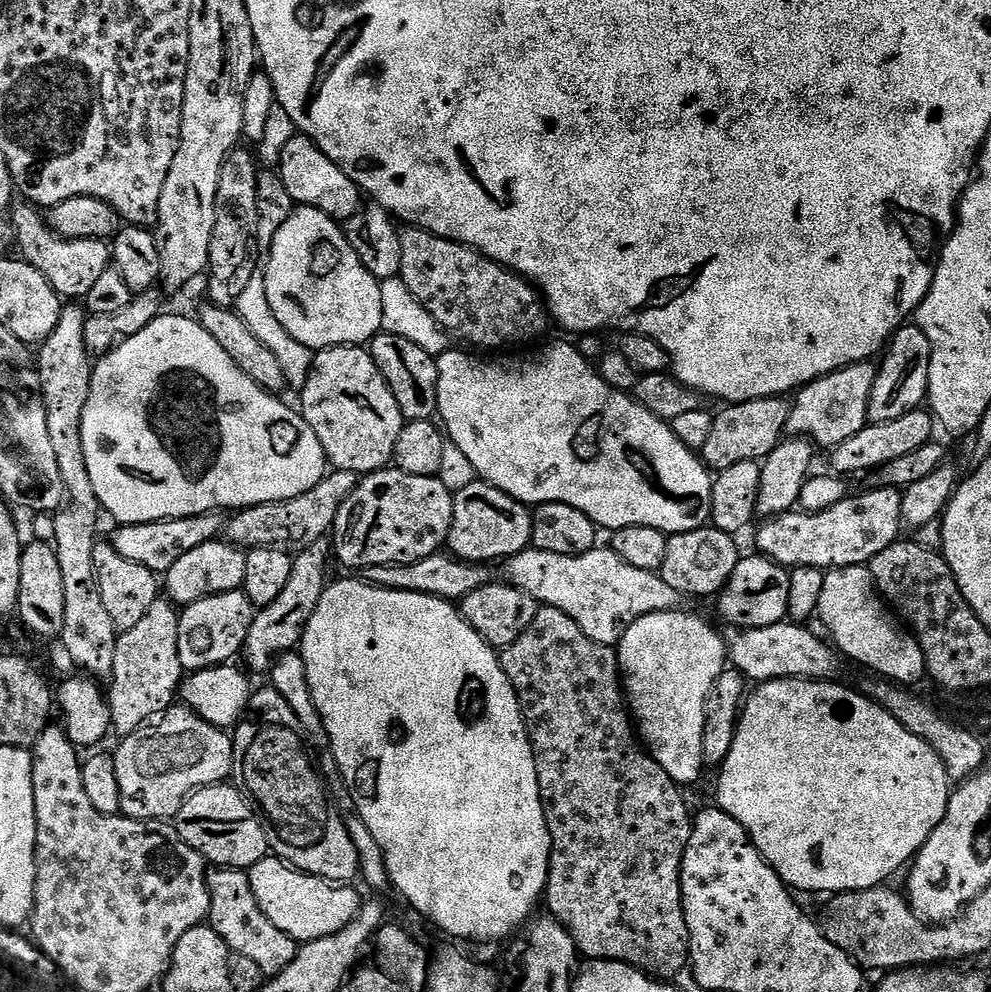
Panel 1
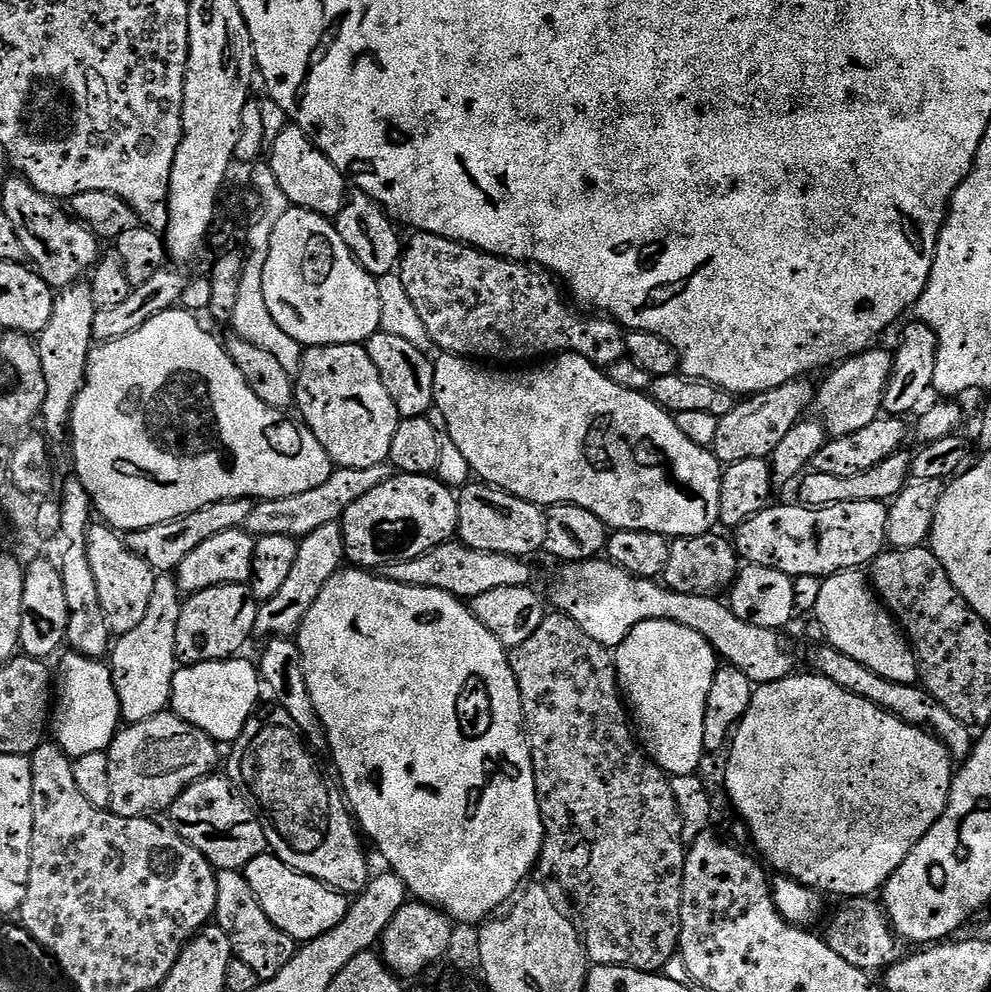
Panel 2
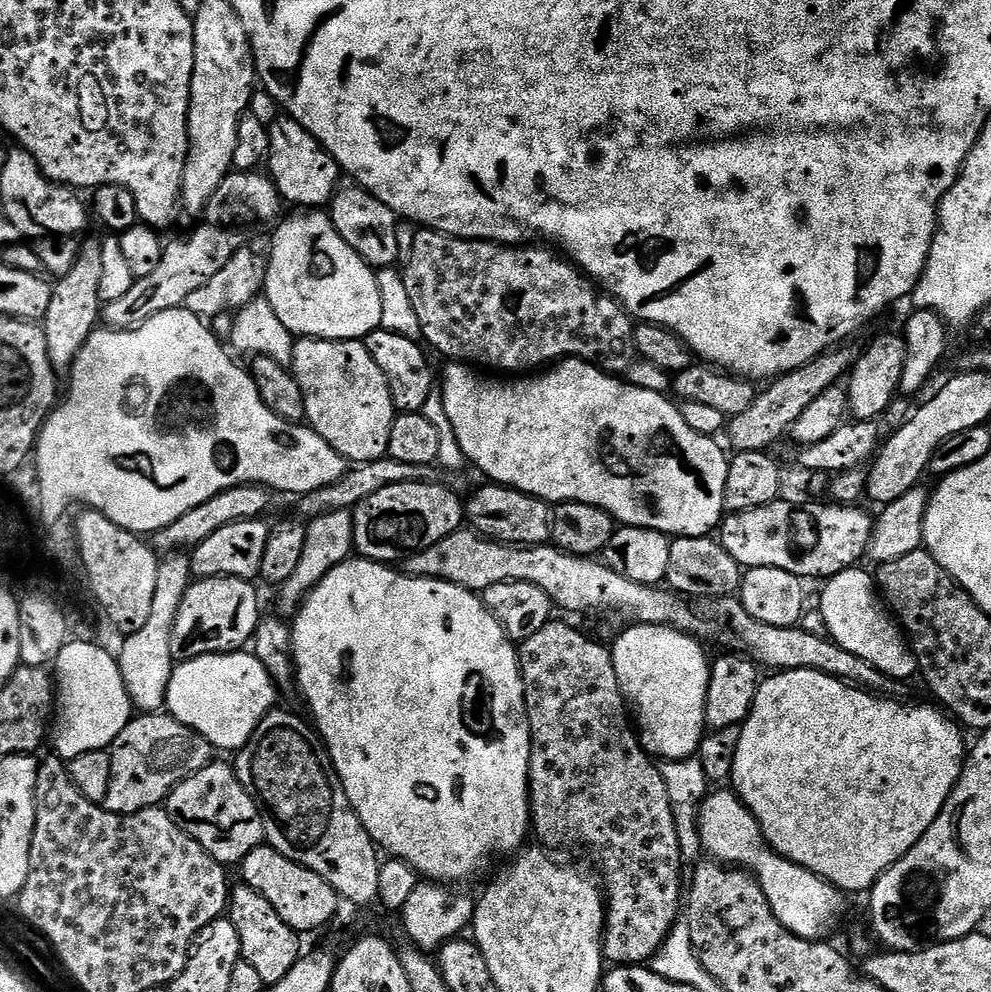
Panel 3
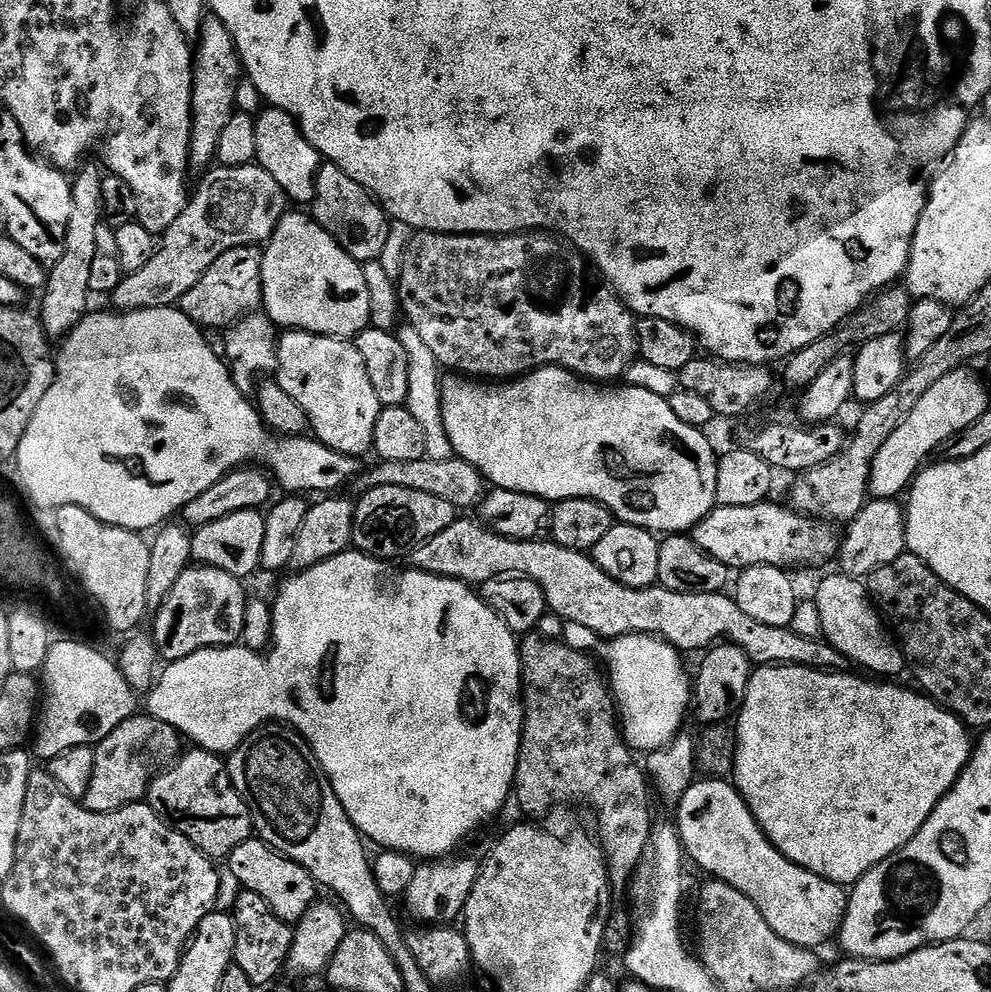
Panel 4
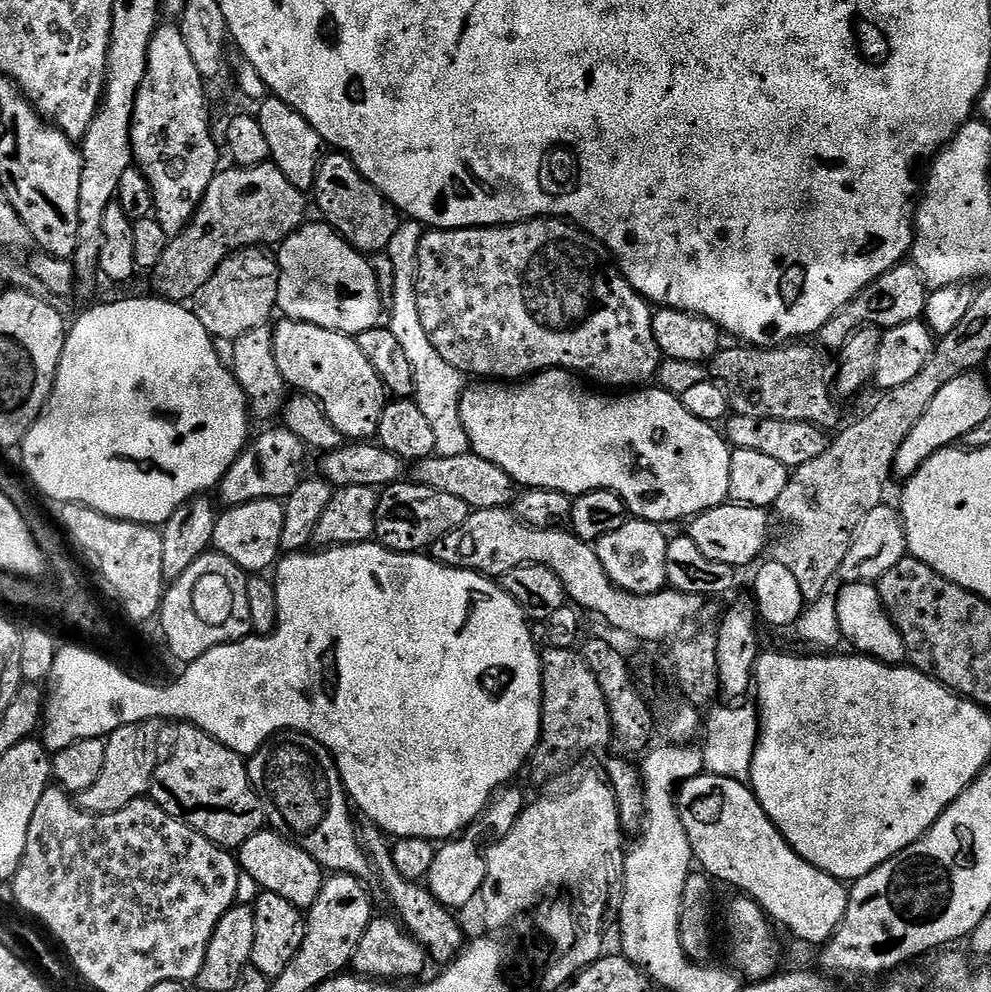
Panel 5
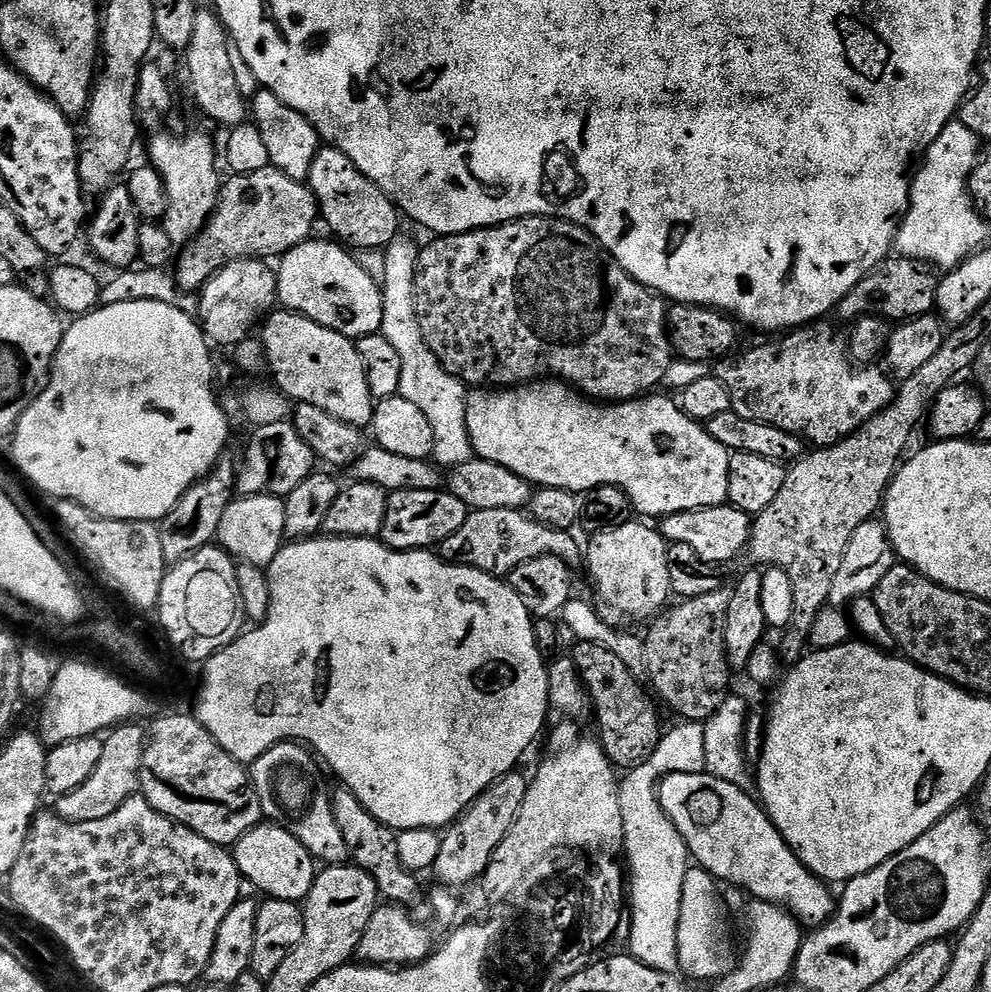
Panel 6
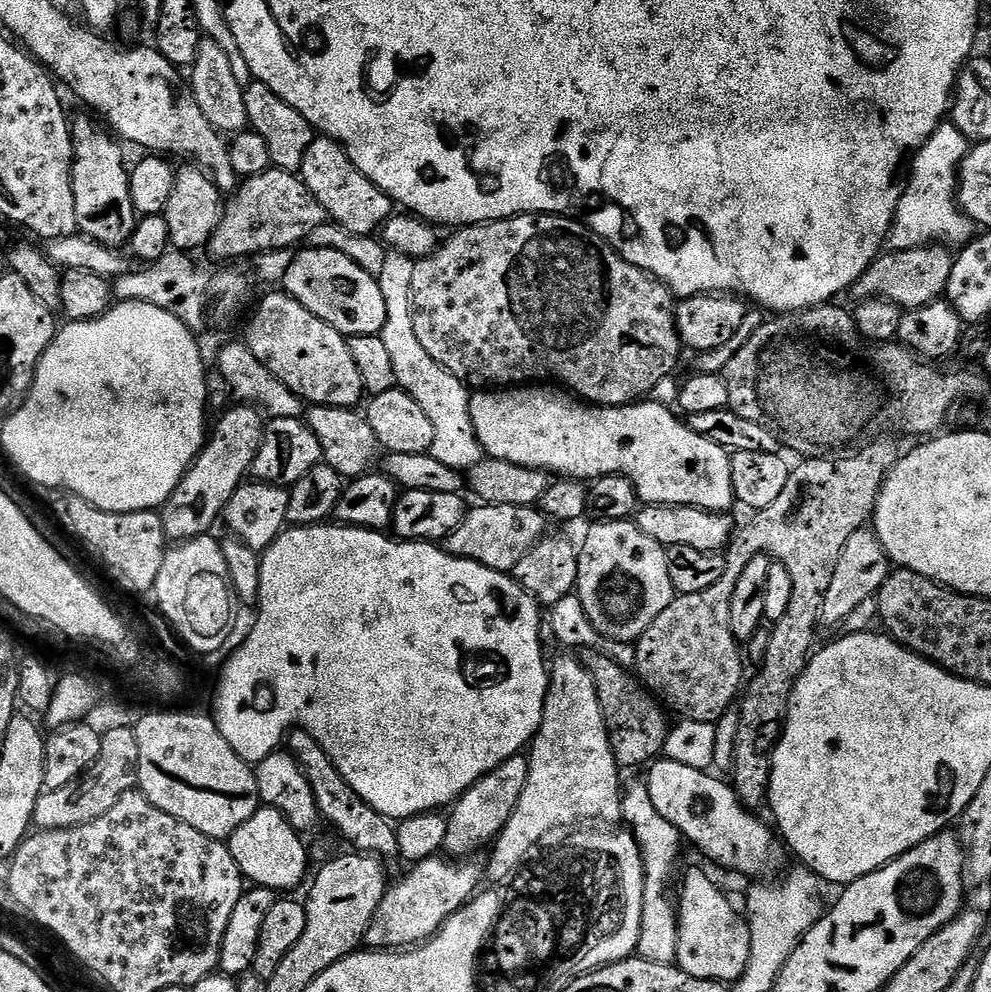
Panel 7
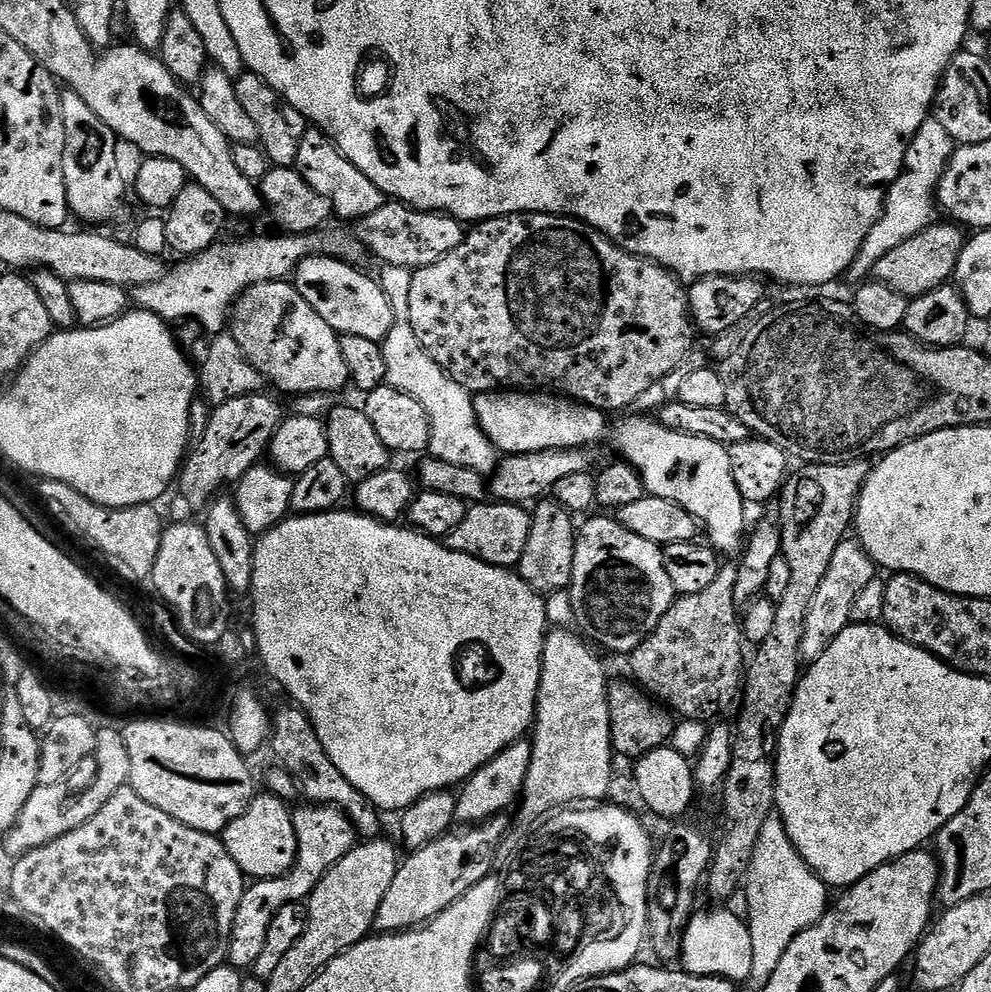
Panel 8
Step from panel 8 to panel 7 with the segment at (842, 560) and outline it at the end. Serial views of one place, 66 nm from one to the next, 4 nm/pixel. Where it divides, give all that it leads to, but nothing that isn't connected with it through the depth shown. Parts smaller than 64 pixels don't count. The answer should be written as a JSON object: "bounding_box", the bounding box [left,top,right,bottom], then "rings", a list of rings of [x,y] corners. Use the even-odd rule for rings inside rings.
{"bounding_box":[820,527,890,625],"rings":[[[871,527],[858,529],[842,546],[842,558],[838,558],[838,566],[834,570],[834,579],[830,581],[830,590],[826,590],[826,598],[820,611],[821,621],[826,625],[840,624],[848,620],[864,603],[871,601],[880,587],[886,582],[890,571],[890,561],[882,542],[876,537]]]}

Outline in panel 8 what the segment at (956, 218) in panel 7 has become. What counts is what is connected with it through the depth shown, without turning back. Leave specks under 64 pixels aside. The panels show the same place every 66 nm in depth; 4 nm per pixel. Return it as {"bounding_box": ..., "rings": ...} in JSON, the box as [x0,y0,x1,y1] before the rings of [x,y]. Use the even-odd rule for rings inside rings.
{"bounding_box":[844,118,954,286],"rings":[[[929,118],[920,127],[918,134],[908,143],[908,153],[904,159],[904,171],[900,177],[886,189],[884,198],[884,212],[880,216],[880,221],[872,227],[866,242],[860,247],[860,253],[856,256],[848,271],[844,275],[845,282],[858,286],[865,283],[872,273],[872,267],[894,246],[898,246],[904,240],[914,238],[922,230],[926,230],[937,219],[938,201],[936,199],[936,188],[940,184],[940,179],[944,173],[944,167],[948,164],[954,151],[954,142],[950,134],[934,118]]]}

